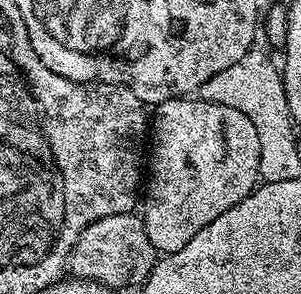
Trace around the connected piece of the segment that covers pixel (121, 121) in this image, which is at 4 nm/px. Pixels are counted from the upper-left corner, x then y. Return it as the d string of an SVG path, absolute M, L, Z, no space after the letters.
M35 56L27 60L27 72L31 72L31 84L35 84L35 92L39 92L43 108L47 108L47 128L51 128L51 144L55 144L55 152L59 152L67 188L71 188L71 196L79 196L79 220L89 226L94 220L113 214L135 212L145 176L145 141L149 136L149 112L143 100L126 84L90 84L61 78Z

